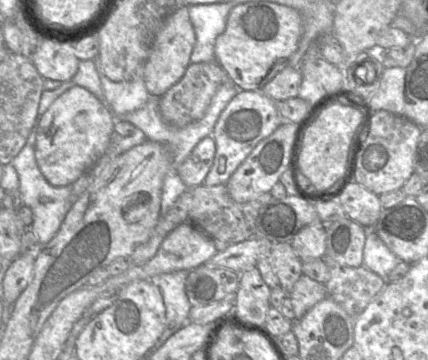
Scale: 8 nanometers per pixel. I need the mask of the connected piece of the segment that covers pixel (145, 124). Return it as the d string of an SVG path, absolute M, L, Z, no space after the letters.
M231 80L228 81L228 83L220 85L206 109L204 116L183 128L167 124L162 119L159 111L159 97L150 96L148 102L143 107L122 116L116 116L116 118L120 118L133 124L137 129L141 130L145 134L147 140L163 144L168 149L173 164L180 164L189 156L194 147L203 138L208 135L212 135L213 128L220 114L239 91L239 88Z

